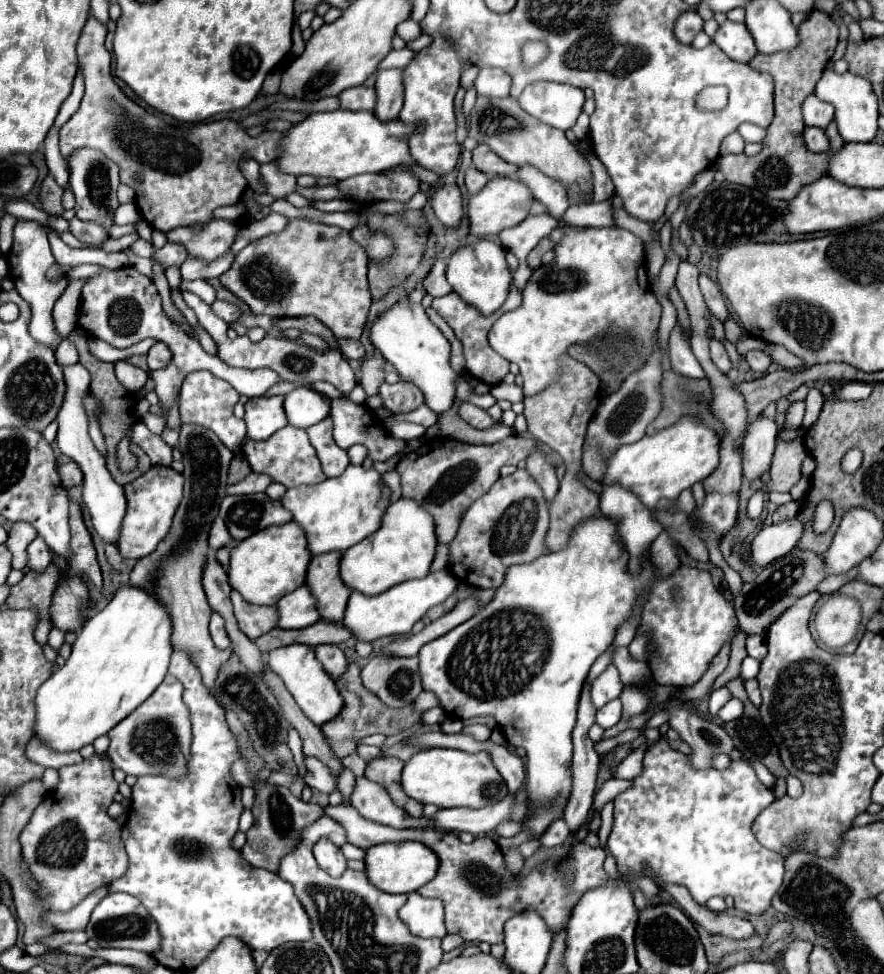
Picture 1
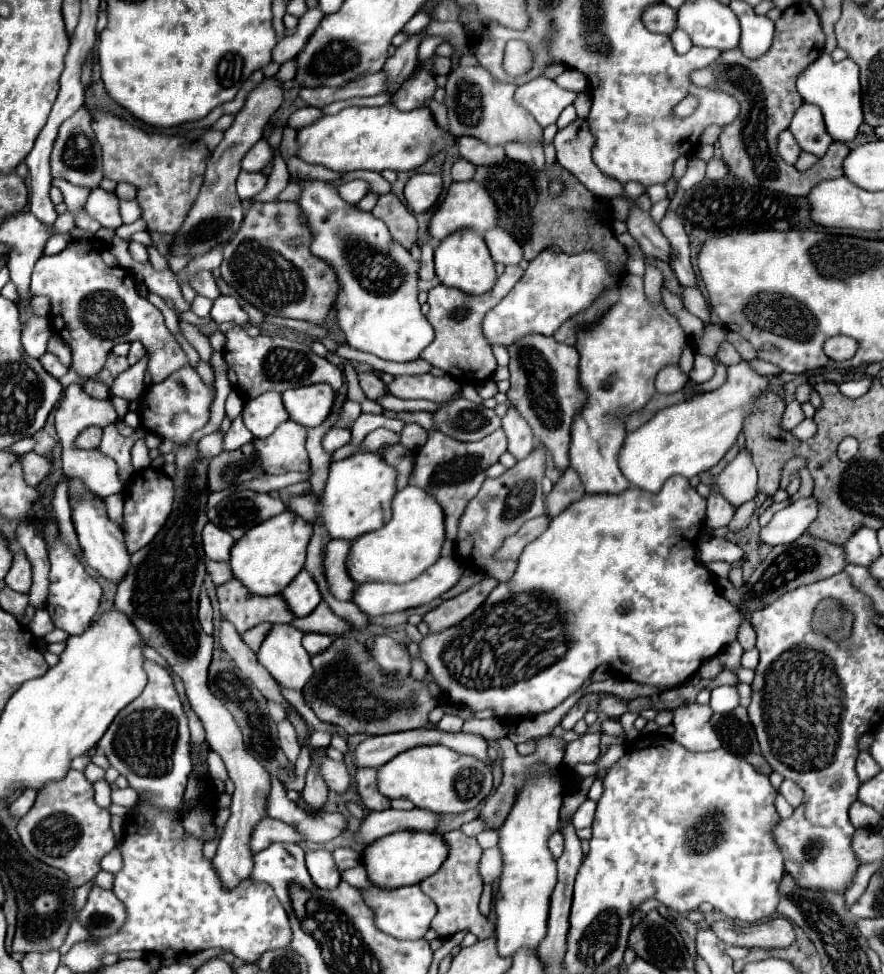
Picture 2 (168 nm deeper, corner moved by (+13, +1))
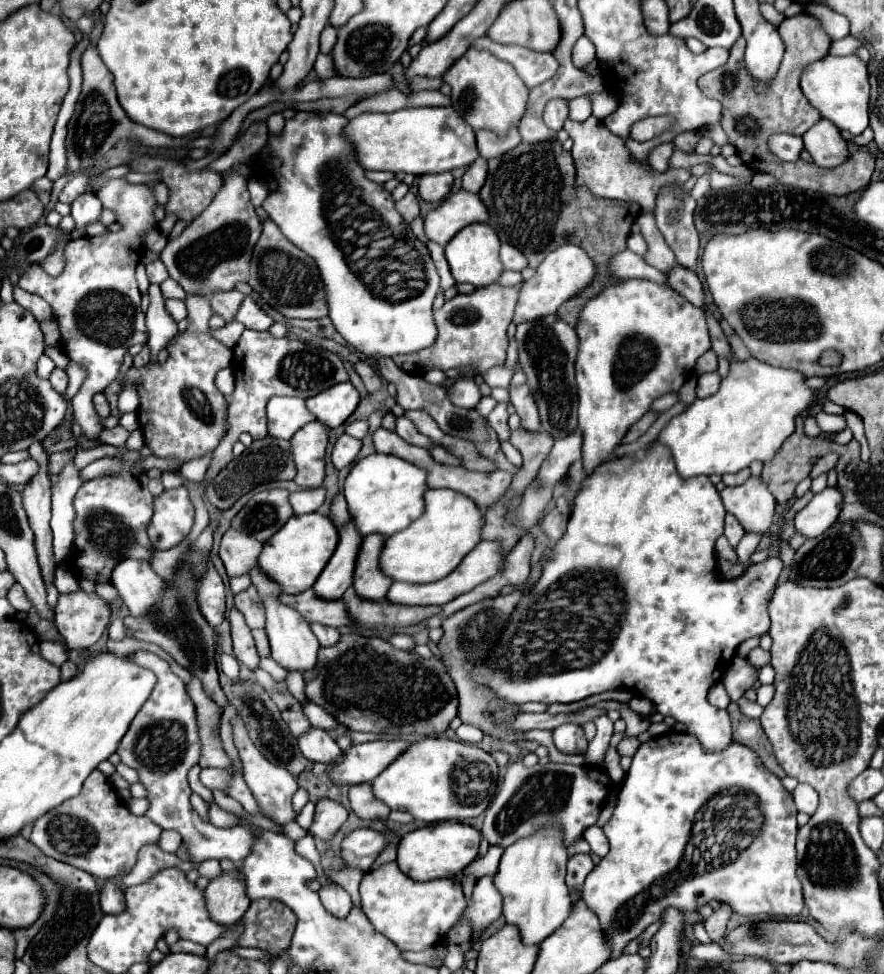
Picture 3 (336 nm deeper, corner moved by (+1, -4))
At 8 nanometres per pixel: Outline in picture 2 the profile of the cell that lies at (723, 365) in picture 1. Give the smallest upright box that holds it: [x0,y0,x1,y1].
[688,354,714,384]

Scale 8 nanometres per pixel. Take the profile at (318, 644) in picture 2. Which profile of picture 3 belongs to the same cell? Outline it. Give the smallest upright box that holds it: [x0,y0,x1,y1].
[312,623,340,647]

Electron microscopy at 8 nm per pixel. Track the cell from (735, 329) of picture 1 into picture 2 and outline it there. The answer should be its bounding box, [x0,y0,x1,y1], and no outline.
[682,286,710,324]

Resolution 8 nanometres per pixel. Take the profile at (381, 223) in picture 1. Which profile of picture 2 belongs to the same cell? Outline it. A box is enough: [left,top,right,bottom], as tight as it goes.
[372,192,418,250]

